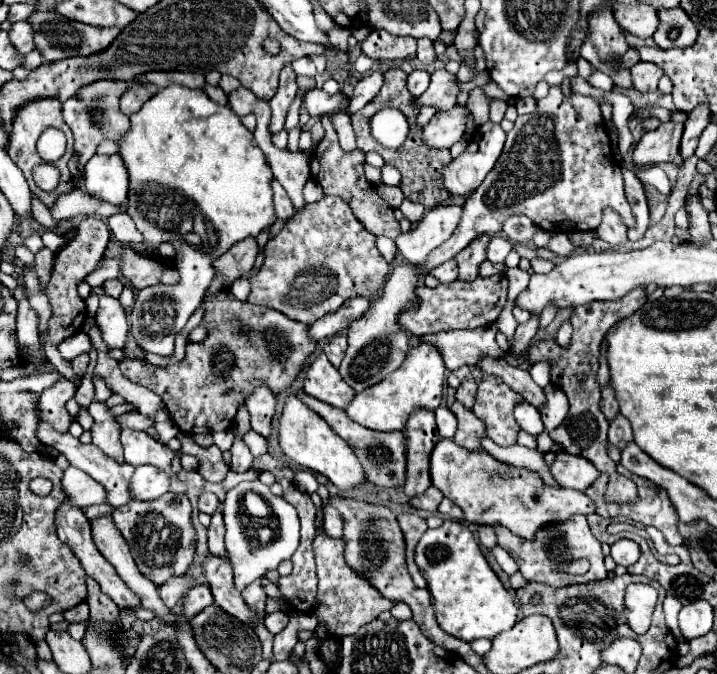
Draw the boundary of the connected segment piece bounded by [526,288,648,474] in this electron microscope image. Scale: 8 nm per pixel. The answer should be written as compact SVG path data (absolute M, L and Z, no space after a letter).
M634 288L626 296L614 302L588 302L584 306L576 306L570 314L570 324L574 326L572 344L568 350L560 348L554 342L554 336L548 336L544 340L534 342L526 350L526 360L530 364L536 362L550 362L550 378L554 386L560 386L570 402L570 412L564 418L564 422L550 432L550 438L560 444L560 448L568 454L582 456L590 460L600 472L614 474L616 462L608 456L608 422L604 420L604 414L598 408L600 402L600 388L596 386L596 372L600 366L600 344L606 336L606 332L624 316L630 316L636 312L636 308L642 308L646 304L646 288Z

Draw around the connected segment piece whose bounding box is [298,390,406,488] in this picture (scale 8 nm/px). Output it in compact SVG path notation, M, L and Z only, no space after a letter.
M302 390L298 392L298 398L302 398L302 402L308 404L316 414L320 414L330 424L330 428L356 450L356 456L362 462L370 484L374 484L378 488L402 488L404 486L404 480L406 480L406 444L404 444L402 432L372 432L372 430L360 428L356 422L348 420L348 416L344 412L340 412L340 408L332 408L330 404L318 402L316 398L306 396Z

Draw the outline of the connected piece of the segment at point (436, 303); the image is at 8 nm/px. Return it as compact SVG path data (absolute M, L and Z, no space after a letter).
M496 274L464 284L460 280L454 280L452 284L440 284L438 288L429 288L424 284L416 287L417 304L412 310L406 310L400 316L400 324L412 332L414 336L424 336L430 332L442 332L442 330L464 330L464 328L478 328L486 326L488 322L496 322L500 310L506 304L508 294L508 278L506 274Z

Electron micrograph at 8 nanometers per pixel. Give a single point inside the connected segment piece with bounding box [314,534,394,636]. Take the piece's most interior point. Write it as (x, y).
(344, 597)

